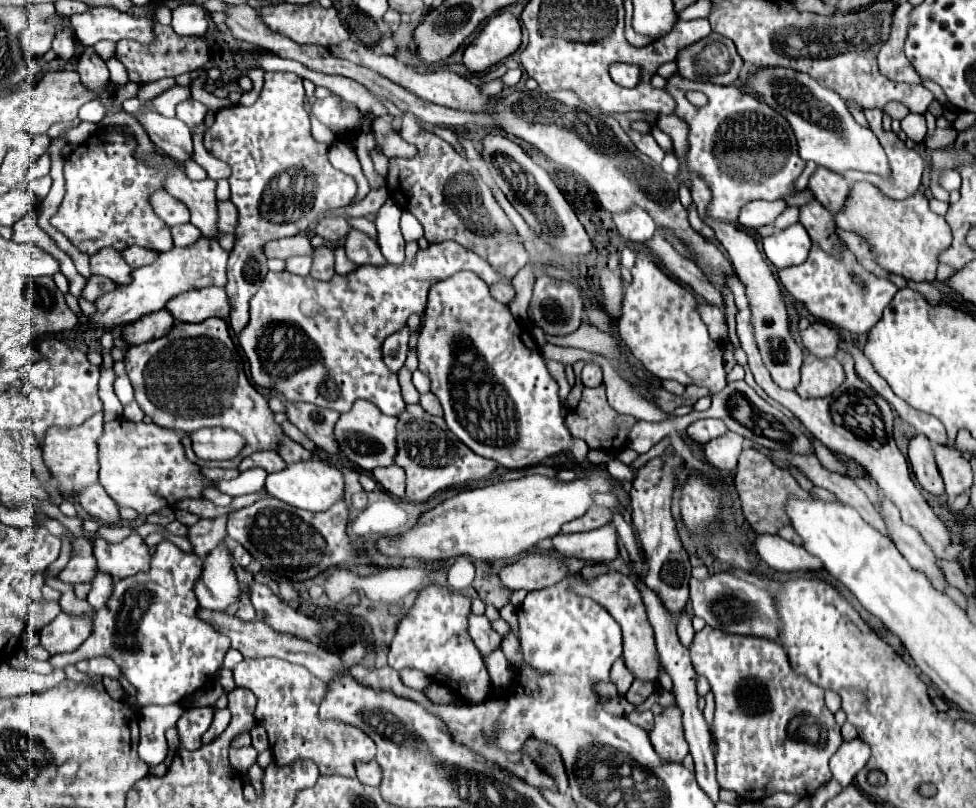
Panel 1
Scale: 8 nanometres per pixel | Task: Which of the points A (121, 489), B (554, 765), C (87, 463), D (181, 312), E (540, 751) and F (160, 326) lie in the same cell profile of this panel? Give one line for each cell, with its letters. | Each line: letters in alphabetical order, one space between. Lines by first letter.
A
B E
C
D
F

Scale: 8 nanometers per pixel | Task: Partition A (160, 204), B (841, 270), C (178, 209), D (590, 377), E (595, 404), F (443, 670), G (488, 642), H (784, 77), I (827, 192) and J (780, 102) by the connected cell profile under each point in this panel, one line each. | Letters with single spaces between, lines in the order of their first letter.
A C
B
D
E
F
G
H J
I

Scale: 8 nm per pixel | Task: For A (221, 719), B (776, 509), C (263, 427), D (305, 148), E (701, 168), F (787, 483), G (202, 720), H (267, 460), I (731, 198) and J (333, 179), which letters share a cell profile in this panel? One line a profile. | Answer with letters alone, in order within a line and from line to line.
A
B F
C
D J
E I
G
H

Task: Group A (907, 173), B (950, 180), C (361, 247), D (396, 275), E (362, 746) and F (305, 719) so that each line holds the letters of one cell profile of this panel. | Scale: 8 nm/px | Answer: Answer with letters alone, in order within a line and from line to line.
A
B
C
D
E F

